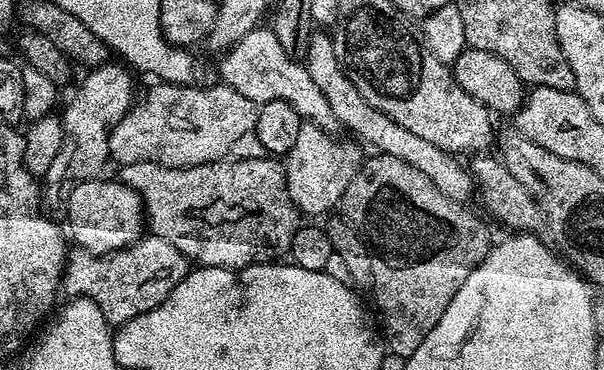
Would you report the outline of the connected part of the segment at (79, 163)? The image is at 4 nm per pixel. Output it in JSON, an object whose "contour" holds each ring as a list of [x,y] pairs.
{"contour":[[[112,63],[98,64],[91,70],[85,71],[88,73],[61,113],[63,144],[59,147],[59,152],[44,177],[44,196],[47,201],[49,199],[52,202],[60,201],[60,204],[67,203],[68,193],[71,192],[74,184],[93,179],[94,174],[103,173],[100,171],[104,168],[104,160],[109,159],[109,131],[134,103],[133,73],[123,63]]]}

